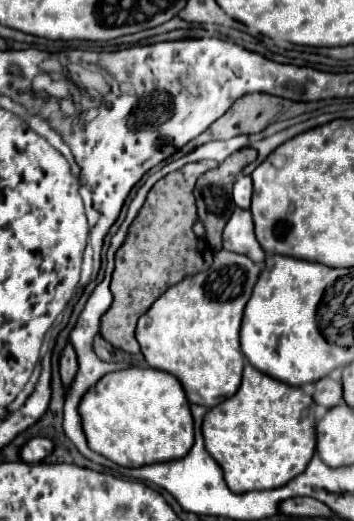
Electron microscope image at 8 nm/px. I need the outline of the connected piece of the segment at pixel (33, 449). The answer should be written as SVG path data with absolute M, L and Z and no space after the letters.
M31 438L19 450L19 456L23 462L41 462L51 450L53 450L53 442L49 438Z

